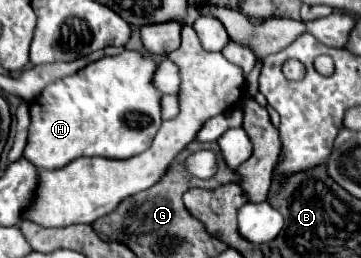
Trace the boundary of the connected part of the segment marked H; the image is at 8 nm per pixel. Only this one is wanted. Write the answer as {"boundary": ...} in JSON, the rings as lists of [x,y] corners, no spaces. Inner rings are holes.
{"boundary":[[[125,50],[117,58],[91,62],[73,76],[49,84],[29,106],[31,126],[23,158],[39,170],[63,168],[81,156],[131,158],[151,146],[161,126],[161,92],[153,86],[157,62],[149,54]]]}

